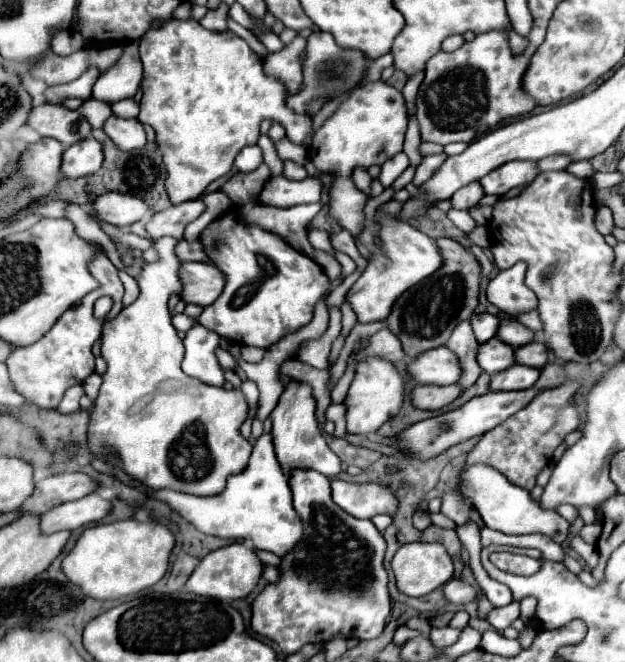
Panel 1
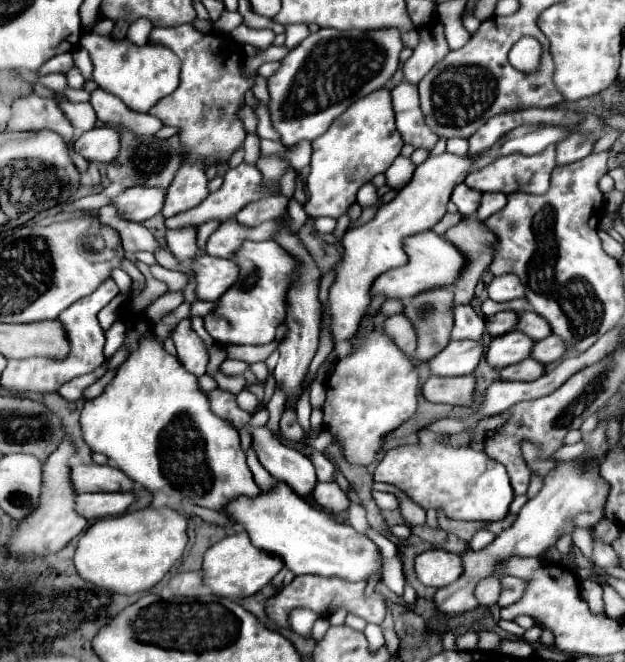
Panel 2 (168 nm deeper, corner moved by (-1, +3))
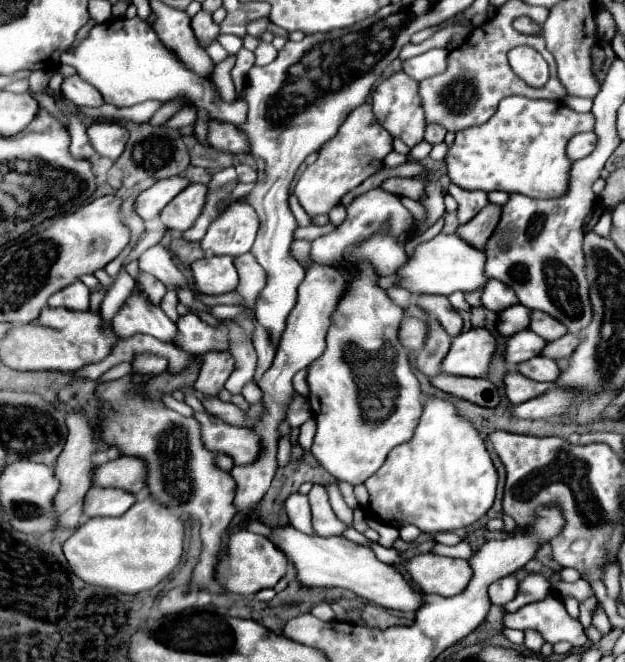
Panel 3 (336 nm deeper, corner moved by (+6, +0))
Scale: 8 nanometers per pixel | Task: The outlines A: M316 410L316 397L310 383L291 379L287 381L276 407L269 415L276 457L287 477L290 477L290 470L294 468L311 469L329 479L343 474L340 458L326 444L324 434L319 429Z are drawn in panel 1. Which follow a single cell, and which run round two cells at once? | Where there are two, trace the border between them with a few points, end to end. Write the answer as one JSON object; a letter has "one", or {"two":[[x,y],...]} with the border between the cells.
{"A":"one"}

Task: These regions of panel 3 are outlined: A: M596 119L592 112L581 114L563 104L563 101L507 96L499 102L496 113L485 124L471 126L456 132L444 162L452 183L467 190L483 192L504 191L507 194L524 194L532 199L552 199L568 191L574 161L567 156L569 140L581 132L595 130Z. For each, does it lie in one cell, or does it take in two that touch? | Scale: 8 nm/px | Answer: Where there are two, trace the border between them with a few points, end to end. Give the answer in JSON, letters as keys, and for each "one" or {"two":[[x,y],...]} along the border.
{"A":"one"}

